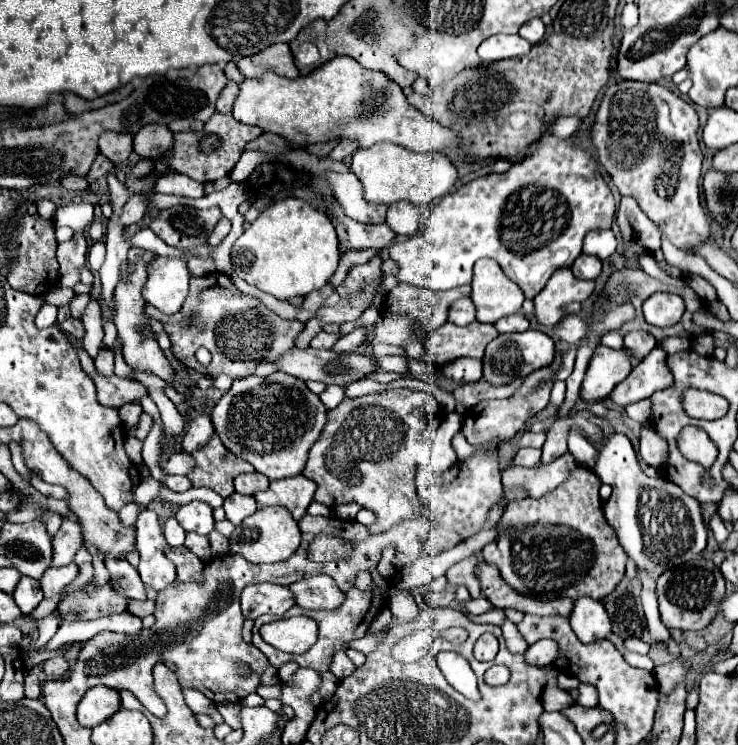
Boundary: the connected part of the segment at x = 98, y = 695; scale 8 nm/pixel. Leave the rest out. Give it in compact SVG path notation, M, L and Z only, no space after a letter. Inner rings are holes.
M103 685L89 689L81 703L77 705L77 721L83 727L93 729L95 725L103 723L107 717L115 715L121 707L121 699L119 699L119 691L115 689L107 689Z

